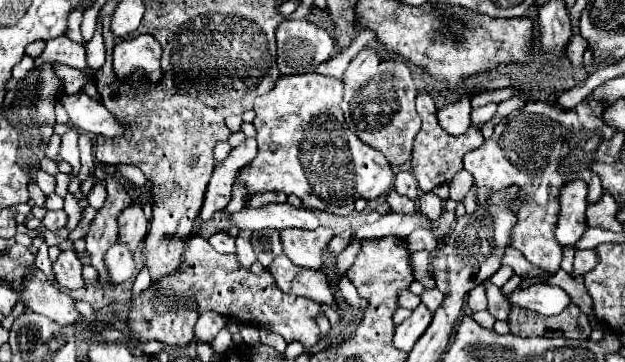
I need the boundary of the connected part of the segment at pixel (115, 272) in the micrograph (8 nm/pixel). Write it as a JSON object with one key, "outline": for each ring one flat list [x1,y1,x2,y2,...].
{"outline":[[115,244,115,246,111,246,111,250,107,250,105,266,109,272,111,284,123,284,125,280,135,278,139,272,135,266,133,254,123,244]]}

